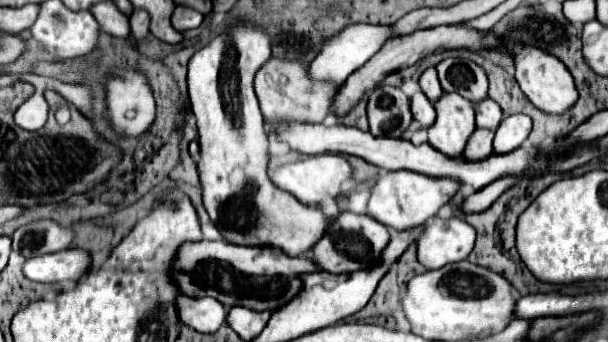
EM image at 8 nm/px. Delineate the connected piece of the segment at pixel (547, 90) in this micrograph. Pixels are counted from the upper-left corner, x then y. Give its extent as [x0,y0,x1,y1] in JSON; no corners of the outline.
[511,46,579,114]

